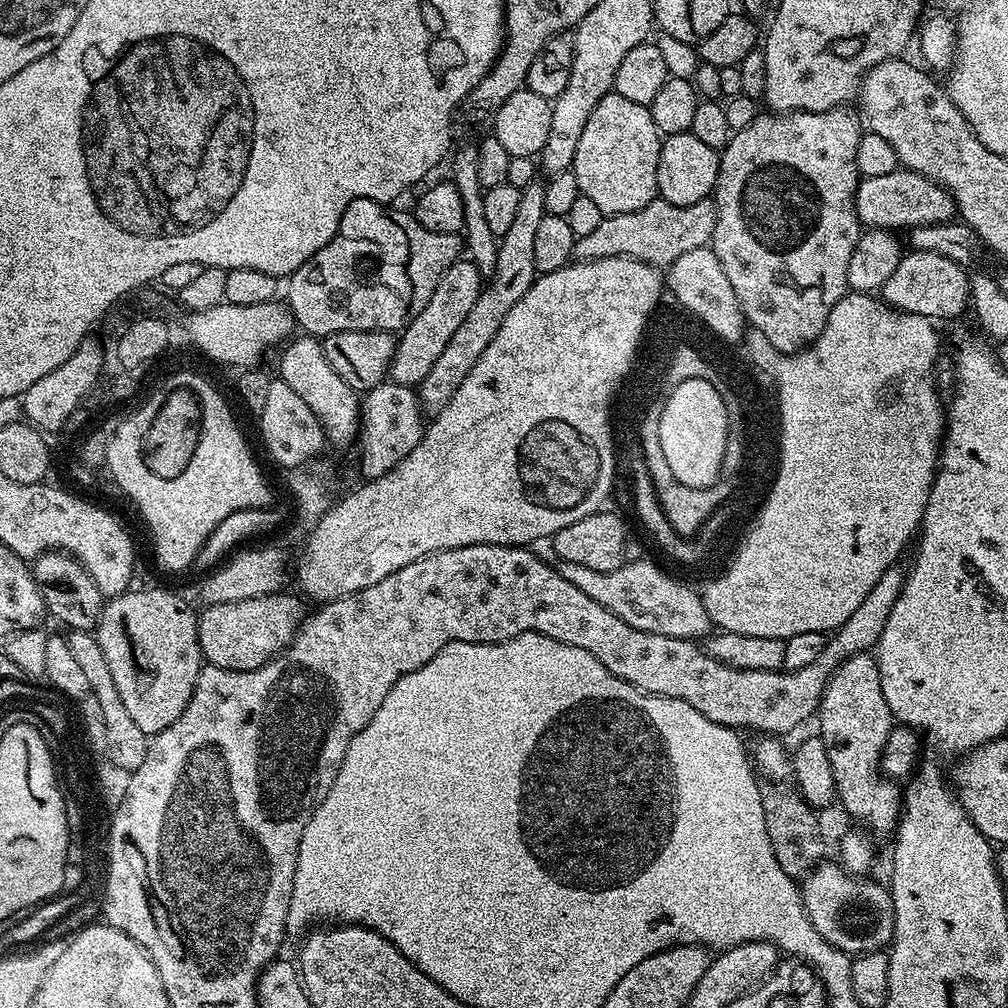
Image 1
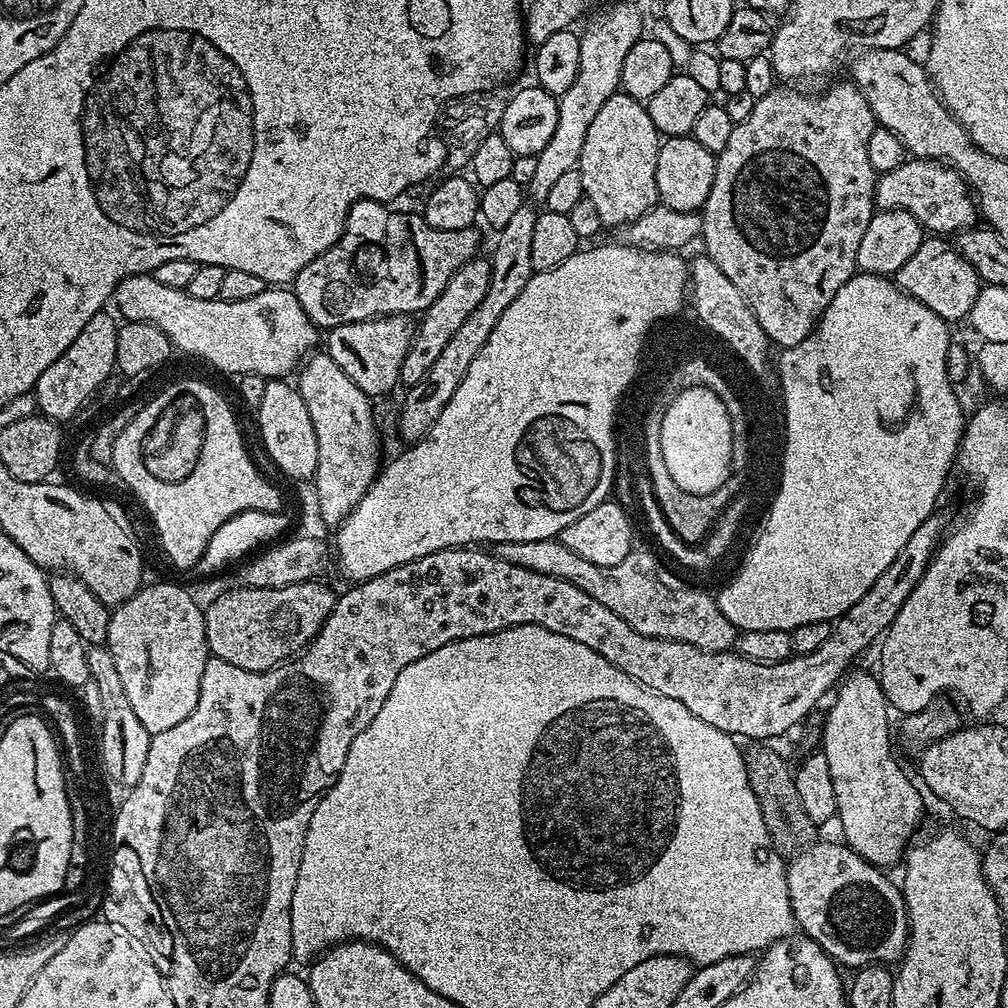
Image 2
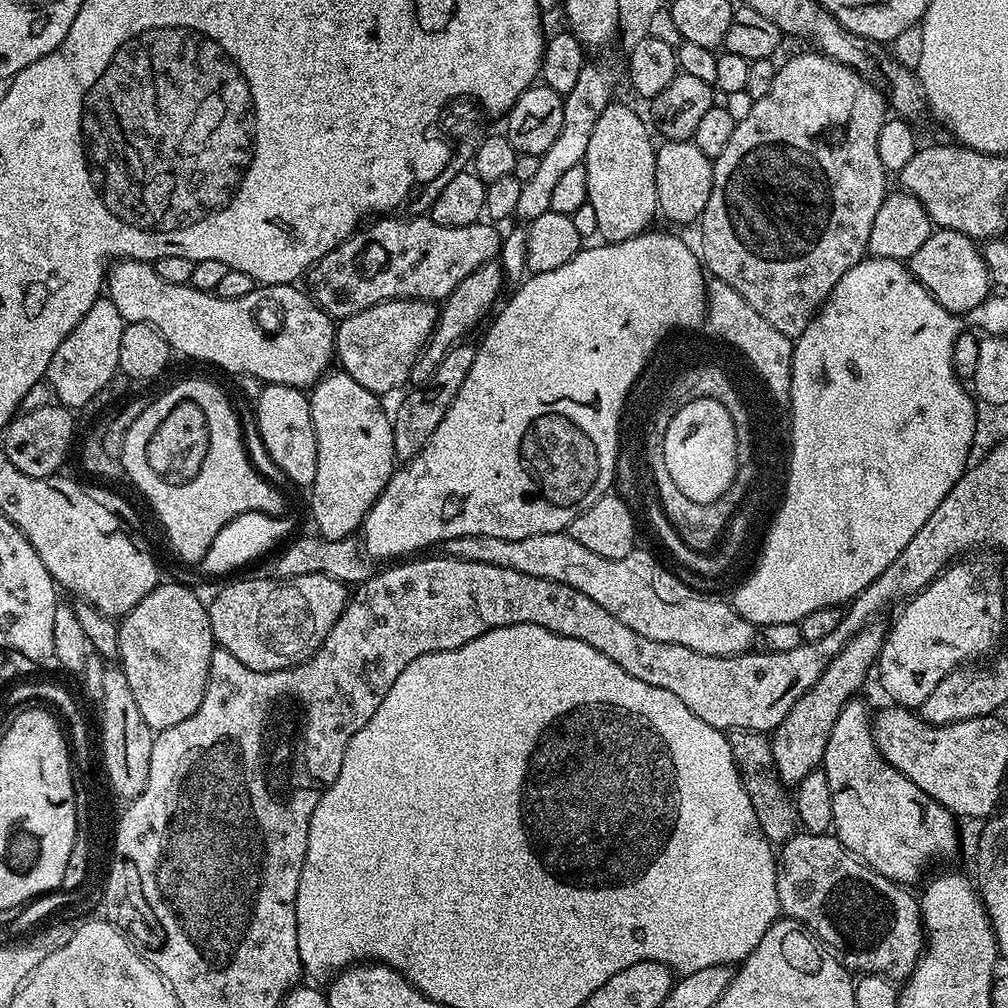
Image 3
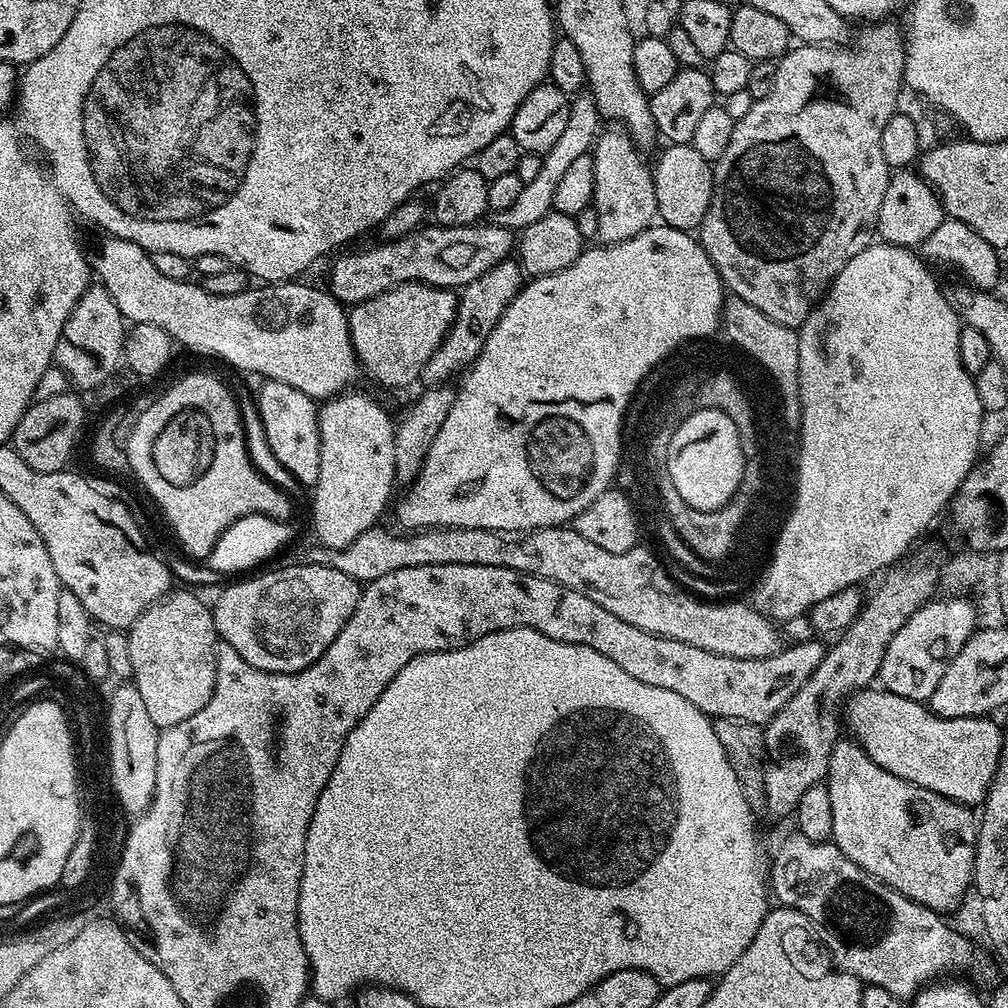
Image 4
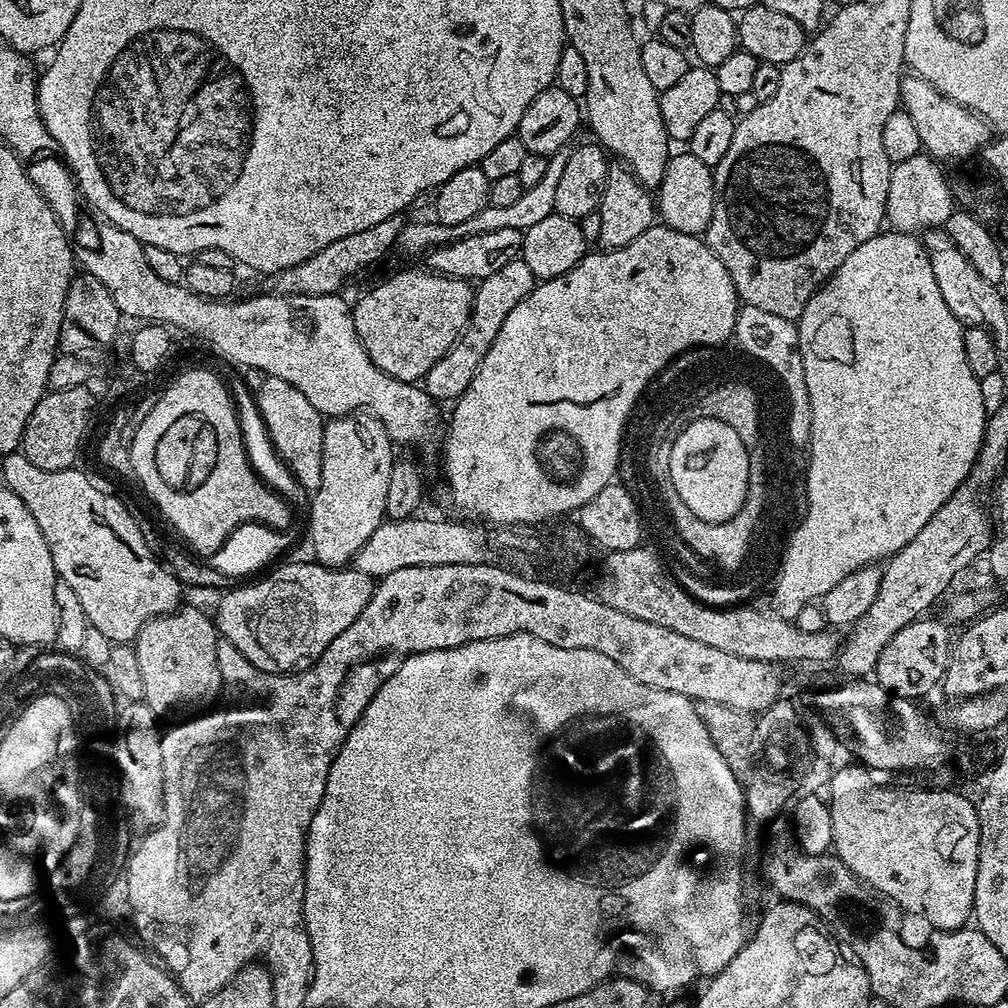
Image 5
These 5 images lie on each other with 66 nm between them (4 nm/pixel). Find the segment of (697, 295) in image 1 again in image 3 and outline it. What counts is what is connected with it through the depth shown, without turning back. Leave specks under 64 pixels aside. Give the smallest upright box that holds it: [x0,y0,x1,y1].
[712,278,793,399]

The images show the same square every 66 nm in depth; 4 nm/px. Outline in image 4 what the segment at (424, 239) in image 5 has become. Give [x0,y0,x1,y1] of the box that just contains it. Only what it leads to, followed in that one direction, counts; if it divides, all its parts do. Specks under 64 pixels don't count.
[495,98,602,230]

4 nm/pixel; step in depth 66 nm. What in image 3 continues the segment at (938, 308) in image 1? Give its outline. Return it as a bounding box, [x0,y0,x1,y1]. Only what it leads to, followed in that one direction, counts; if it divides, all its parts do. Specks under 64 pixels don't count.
[907,228,994,314]

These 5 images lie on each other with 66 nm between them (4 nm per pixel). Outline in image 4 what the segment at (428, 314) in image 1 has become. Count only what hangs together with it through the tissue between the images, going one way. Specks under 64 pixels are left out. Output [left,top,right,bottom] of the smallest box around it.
[419,258,526,388]

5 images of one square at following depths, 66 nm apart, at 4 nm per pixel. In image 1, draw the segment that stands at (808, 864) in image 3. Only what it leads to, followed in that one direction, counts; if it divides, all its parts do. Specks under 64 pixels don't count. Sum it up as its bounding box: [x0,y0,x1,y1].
[803,862,894,954]

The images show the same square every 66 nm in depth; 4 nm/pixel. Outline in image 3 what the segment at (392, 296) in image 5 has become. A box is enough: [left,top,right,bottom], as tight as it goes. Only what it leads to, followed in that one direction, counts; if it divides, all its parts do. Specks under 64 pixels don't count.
[335,300,438,394]

